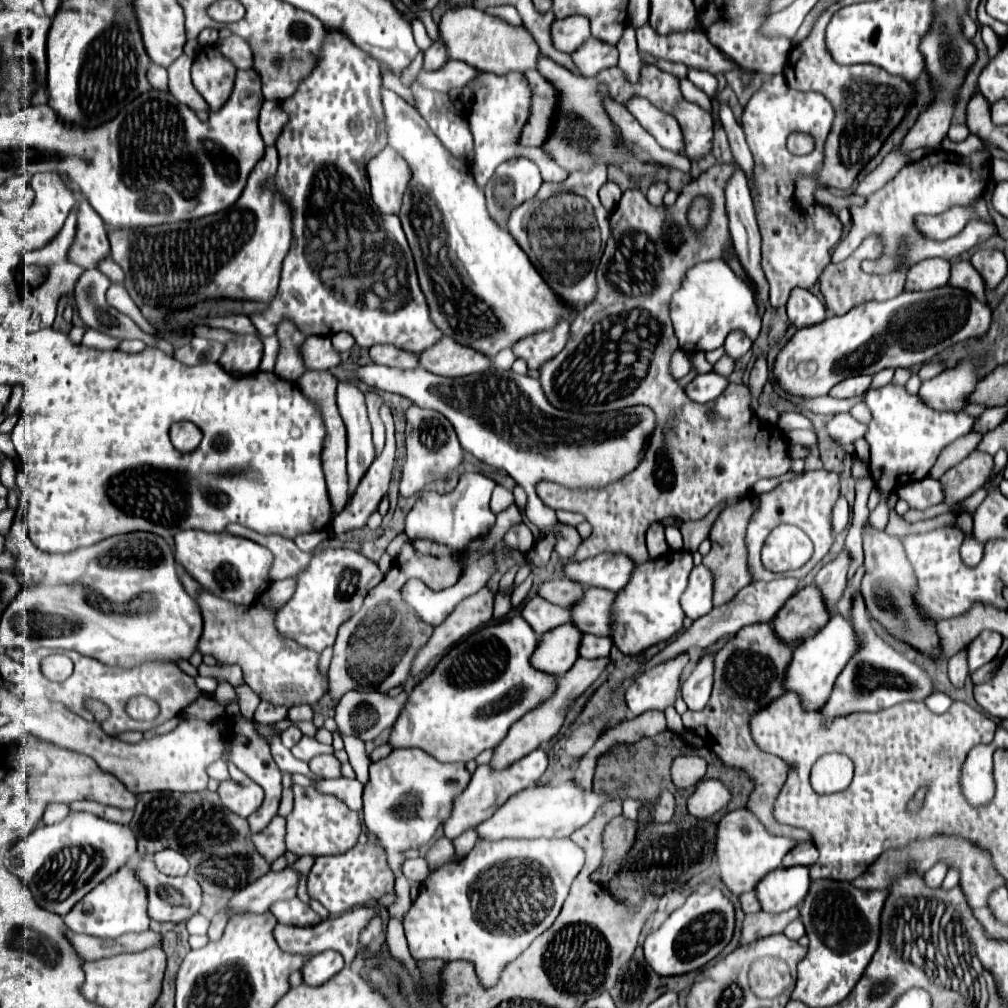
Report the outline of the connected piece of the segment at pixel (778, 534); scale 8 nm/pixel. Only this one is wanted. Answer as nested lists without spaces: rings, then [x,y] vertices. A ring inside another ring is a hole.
[[[778,525],[762,547],[762,563],[772,573],[800,569],[812,557],[810,537],[794,525]]]

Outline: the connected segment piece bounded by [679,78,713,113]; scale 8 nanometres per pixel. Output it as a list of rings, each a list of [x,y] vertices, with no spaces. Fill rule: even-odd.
[[[680,79],[680,90],[682,91],[682,95],[687,101],[697,103],[701,106],[704,110],[708,111],[709,113],[712,112],[713,105],[712,101],[709,97],[697,88],[690,80]]]

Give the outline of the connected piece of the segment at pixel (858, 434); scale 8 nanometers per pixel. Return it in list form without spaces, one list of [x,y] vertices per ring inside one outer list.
[[[840,413],[828,423],[828,433],[840,445],[848,445],[866,435],[866,425],[856,421],[850,413]]]

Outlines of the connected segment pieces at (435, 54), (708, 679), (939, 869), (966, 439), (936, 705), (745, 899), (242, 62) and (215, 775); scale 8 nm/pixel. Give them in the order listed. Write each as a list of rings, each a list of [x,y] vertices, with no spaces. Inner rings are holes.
[[[436,41],[430,49],[424,51],[424,65],[422,65],[422,69],[424,71],[436,71],[446,61],[448,61],[448,51],[446,51],[446,47],[444,47],[442,41]]]
[[[706,653],[698,661],[690,677],[682,683],[682,699],[686,701],[688,709],[700,711],[702,707],[706,707],[712,691],[714,681],[712,677],[714,677],[714,653]]]
[[[938,861],[932,869],[926,871],[926,883],[930,883],[932,887],[938,887],[944,881],[946,871],[948,871],[948,863],[946,861]]]
[[[970,432],[950,443],[950,447],[946,451],[942,451],[942,455],[938,455],[938,459],[930,471],[930,477],[940,479],[944,475],[944,471],[948,471],[950,467],[958,464],[974,451],[982,437],[982,433]]]
[[[934,693],[924,703],[926,703],[926,707],[930,711],[948,711],[948,707],[952,705],[952,699],[948,695],[944,695],[944,693]]]
[[[750,891],[750,893],[742,893],[742,895],[740,895],[740,905],[742,905],[742,911],[744,911],[746,915],[748,915],[748,913],[754,913],[754,911],[760,909],[760,903],[758,903],[754,891]]]
[[[232,35],[228,39],[220,39],[218,41],[218,49],[238,69],[250,69],[250,63],[254,63],[254,55],[250,55],[250,45],[244,39],[238,39],[238,35]]]
[[[214,761],[214,763],[206,769],[206,773],[208,773],[208,777],[212,777],[212,779],[216,779],[216,781],[226,781],[226,779],[230,779],[224,761]]]

